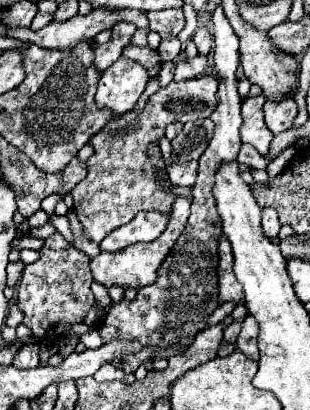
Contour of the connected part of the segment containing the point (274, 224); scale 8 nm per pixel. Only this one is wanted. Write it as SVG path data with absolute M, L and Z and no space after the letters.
M264 208L264 212L262 212L262 228L264 228L264 234L268 238L278 236L280 222L278 222L278 214L276 214L274 208Z

